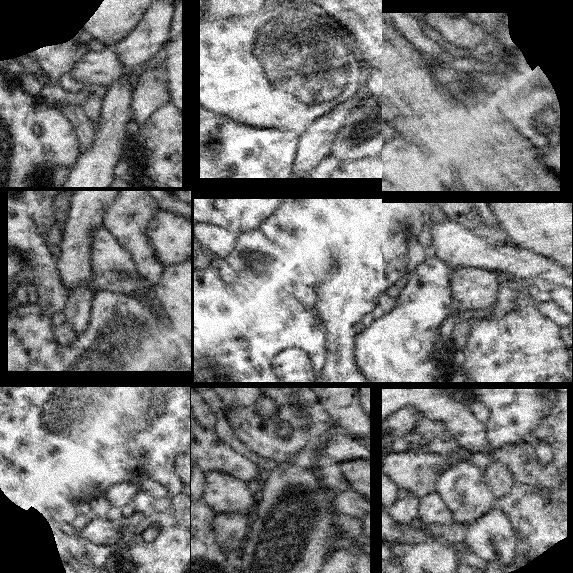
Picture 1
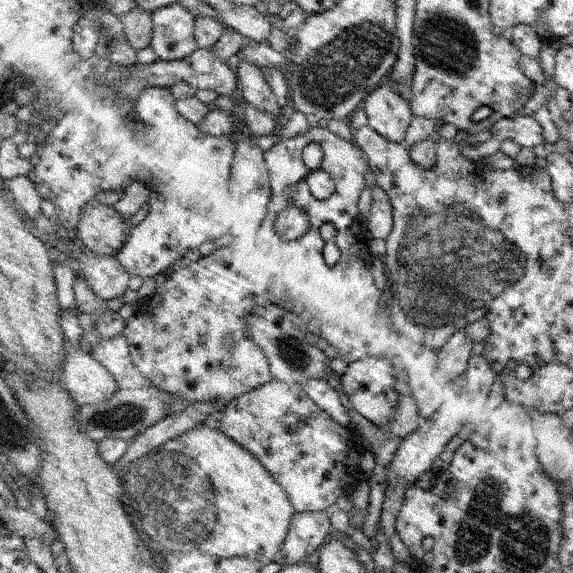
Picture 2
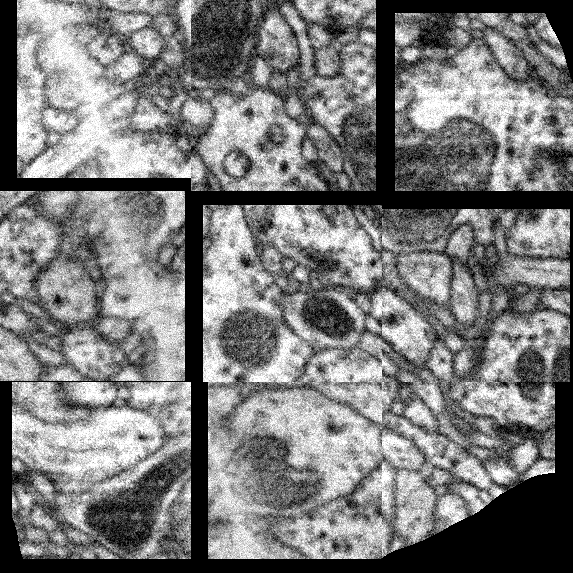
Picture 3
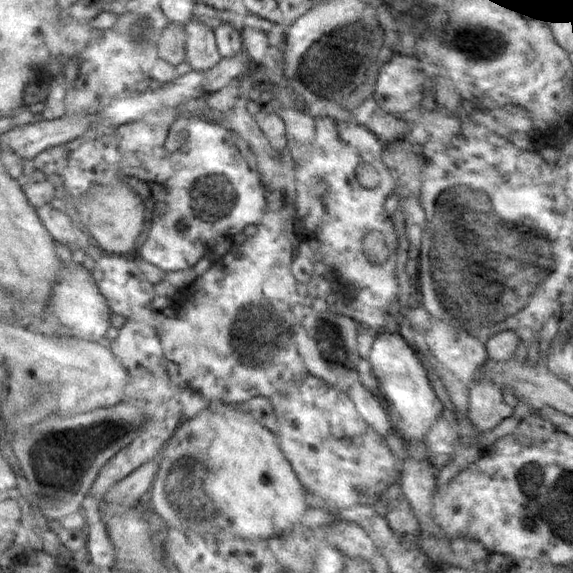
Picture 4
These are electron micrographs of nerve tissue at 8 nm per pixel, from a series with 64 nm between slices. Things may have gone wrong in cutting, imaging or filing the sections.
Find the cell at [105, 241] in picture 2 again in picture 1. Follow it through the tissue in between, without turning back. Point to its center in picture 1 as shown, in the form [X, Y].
[476, 289]

